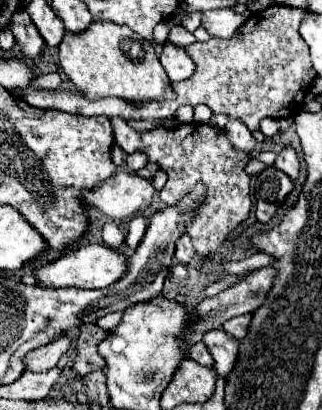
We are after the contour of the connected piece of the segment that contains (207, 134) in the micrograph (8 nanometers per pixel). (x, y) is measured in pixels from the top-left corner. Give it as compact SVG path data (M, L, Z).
M111 117L111 125L115 129L115 143L125 151L145 151L149 155L149 161L157 161L161 165L161 171L169 175L165 187L159 191L161 201L165 205L177 205L183 195L187 195L197 181L203 181L207 187L207 199L201 205L201 209L195 215L195 221L187 227L187 235L191 237L195 251L205 261L201 263L199 271L203 275L211 275L215 271L213 259L217 255L217 249L229 239L231 231L247 219L251 199L249 199L249 181L251 177L245 173L247 163L253 159L251 153L237 151L231 141L227 141L227 135L221 129L215 129L211 125L179 125L175 129L151 129L151 131L135 131L127 125L123 117Z

